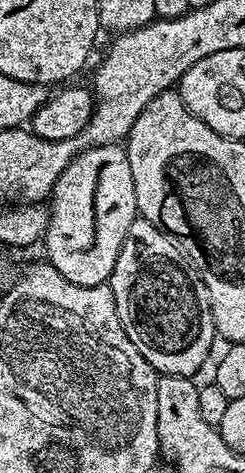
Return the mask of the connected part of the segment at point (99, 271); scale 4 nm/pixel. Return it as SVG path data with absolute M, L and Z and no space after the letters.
M116 143L85 148L80 155L72 158L72 162L68 162L48 197L48 211L50 217L44 237L45 259L56 270L60 270L60 274L64 274L68 282L76 282L80 286L107 283L116 266L120 246L124 246L128 226L132 226L132 222L139 219L136 186L132 182L132 166L128 166L125 147L121 143Z

